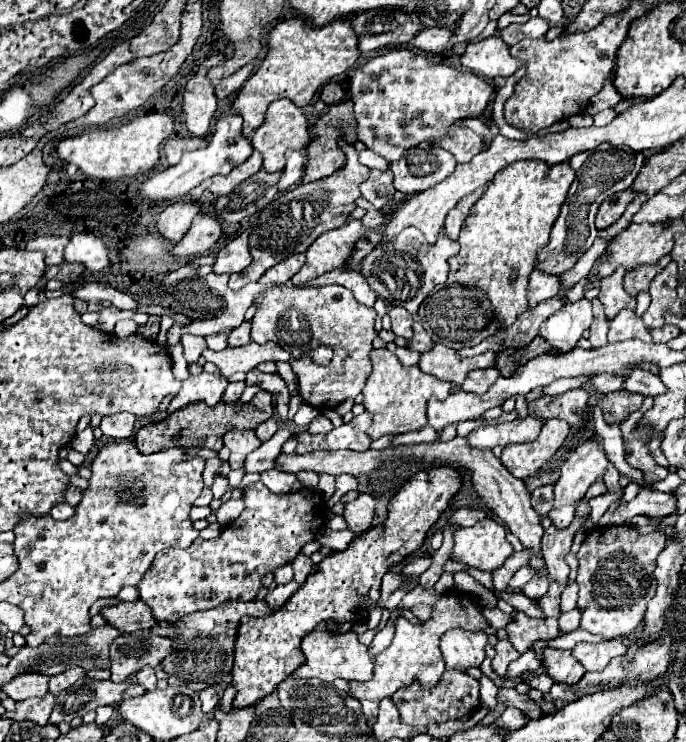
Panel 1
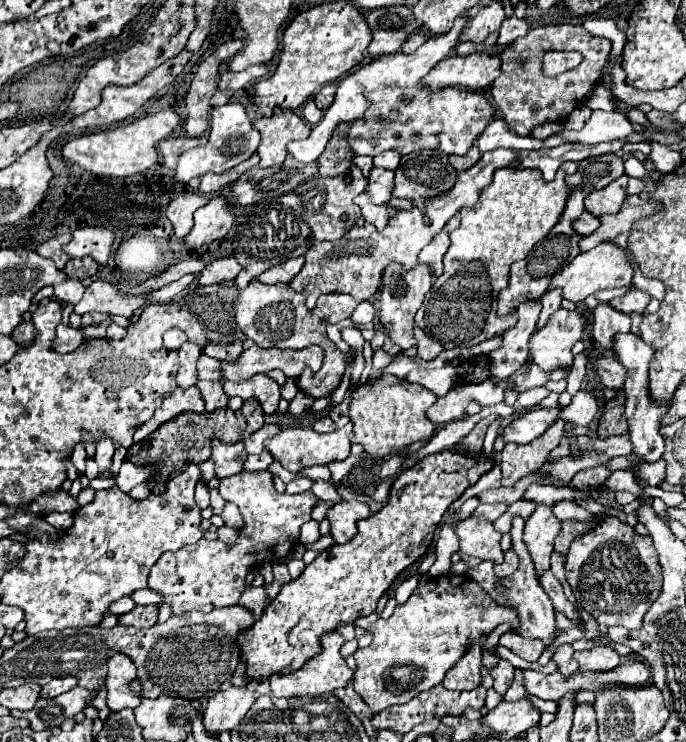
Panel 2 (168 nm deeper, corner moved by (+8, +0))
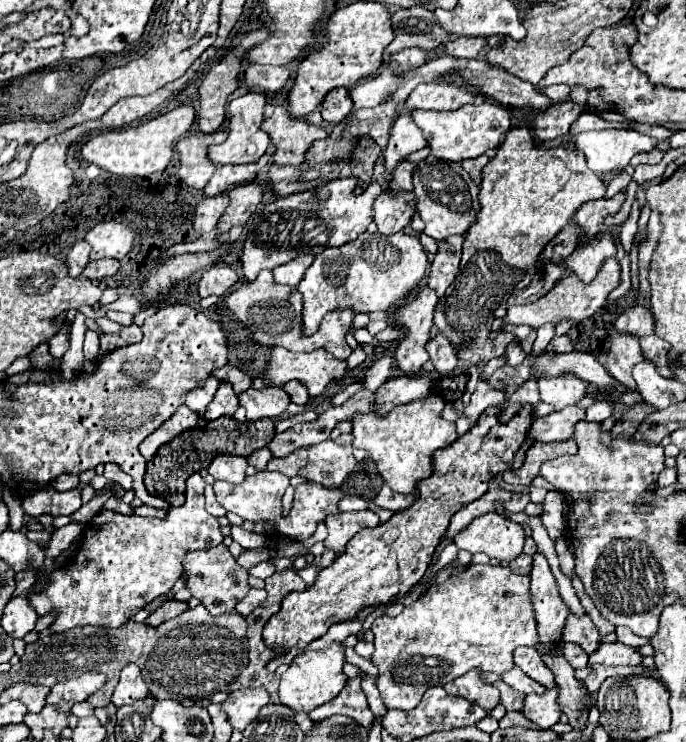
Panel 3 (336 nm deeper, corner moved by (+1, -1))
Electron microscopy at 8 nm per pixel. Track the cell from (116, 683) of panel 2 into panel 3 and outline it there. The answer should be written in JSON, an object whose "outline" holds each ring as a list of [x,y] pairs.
{"outline":[[[125,665],[125,669],[121,671],[119,683],[115,687],[115,693],[111,697],[115,707],[123,707],[123,705],[131,705],[139,699],[147,699],[149,691],[147,685],[141,677],[141,669],[137,665]]]}

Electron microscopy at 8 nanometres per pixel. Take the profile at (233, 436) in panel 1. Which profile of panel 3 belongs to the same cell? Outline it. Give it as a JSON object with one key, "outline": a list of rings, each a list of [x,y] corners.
{"outline":[[[217,455],[213,463],[209,465],[209,473],[215,479],[223,479],[229,483],[241,483],[245,479],[245,469],[247,469],[247,457],[237,457],[237,455]]]}

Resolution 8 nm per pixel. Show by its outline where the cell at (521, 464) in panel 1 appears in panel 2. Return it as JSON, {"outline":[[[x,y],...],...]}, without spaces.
{"outline":[[[554,422],[554,428],[548,428],[538,440],[530,444],[506,444],[500,452],[500,468],[502,468],[502,486],[512,486],[522,476],[538,470],[548,454],[560,444],[564,436],[564,422]]]}

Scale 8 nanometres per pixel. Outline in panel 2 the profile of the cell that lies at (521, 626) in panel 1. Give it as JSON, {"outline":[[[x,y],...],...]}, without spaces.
{"outline":[[[506,632],[500,638],[500,644],[506,646],[508,650],[512,650],[514,654],[518,654],[520,658],[528,660],[528,662],[536,662],[544,650],[542,644],[538,644],[538,640],[526,640],[524,636],[512,634],[512,632]]]}

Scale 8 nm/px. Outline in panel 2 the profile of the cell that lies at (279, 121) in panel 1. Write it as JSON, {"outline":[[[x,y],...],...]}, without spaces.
{"outline":[[[276,108],[272,116],[262,116],[254,122],[254,128],[260,132],[262,140],[258,146],[260,166],[278,166],[284,162],[288,142],[304,140],[310,136],[312,126],[292,110]]]}

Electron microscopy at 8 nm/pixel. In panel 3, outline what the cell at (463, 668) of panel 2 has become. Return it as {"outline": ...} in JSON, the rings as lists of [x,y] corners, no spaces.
{"outline":[[[471,669],[469,673],[457,677],[451,683],[445,683],[443,687],[449,695],[467,697],[485,707],[487,711],[491,711],[499,703],[499,689],[481,679],[481,669]]]}

